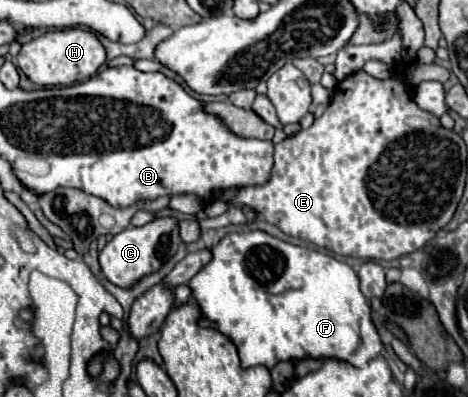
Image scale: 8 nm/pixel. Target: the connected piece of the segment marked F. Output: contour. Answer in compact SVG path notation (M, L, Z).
M263 231L229 233L213 249L213 259L191 281L193 301L199 303L203 321L229 335L239 349L241 367L249 369L263 365L269 371L279 361L303 359L337 359L339 353L349 353L347 363L361 365L381 355L385 343L371 317L371 305L359 289L359 275L343 261L331 255L321 255L315 249L297 247L271 237Z

